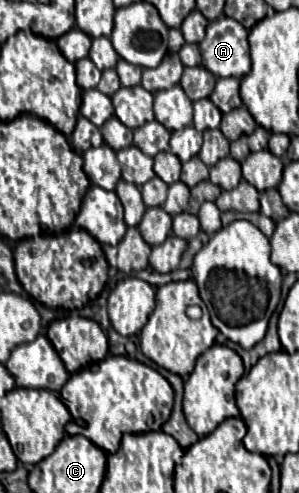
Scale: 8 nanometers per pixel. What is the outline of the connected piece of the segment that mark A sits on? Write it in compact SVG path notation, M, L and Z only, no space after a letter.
M216 18L206 28L206 38L200 42L202 66L218 78L244 78L250 72L248 30L228 18Z

